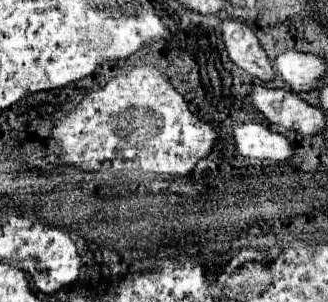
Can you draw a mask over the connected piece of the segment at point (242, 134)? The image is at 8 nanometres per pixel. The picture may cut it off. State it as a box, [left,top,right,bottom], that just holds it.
[233,122,293,162]

